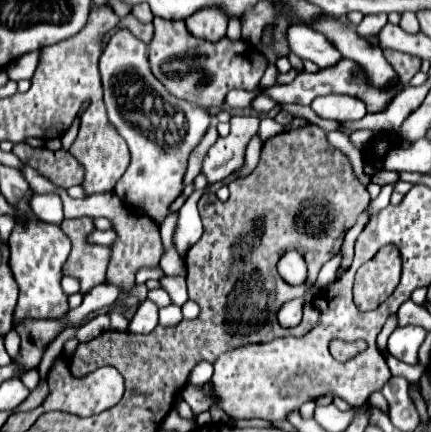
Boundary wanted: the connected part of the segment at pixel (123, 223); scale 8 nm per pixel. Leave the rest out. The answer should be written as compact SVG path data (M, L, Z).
M24 166L22 170L24 178L28 180L30 188L36 194L58 194L62 204L64 204L64 216L66 218L82 218L82 216L90 216L90 218L108 218L112 222L112 230L116 232L116 240L112 242L110 250L112 250L112 262L108 266L108 284L120 286L122 292L128 292L134 286L134 274L142 268L142 266L156 266L160 262L162 256L162 242L160 242L160 232L158 226L144 216L136 216L132 214L122 200L114 194L114 192L106 192L106 194L92 194L86 200L74 200L68 196L68 192L64 188L58 188L56 184L52 184L48 178L44 178L42 174L38 174L36 170L32 170L30 166Z

